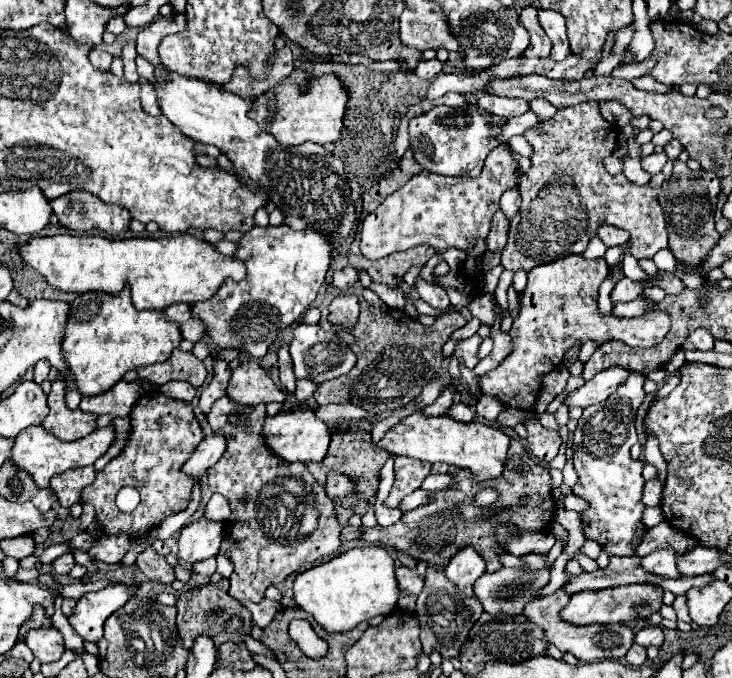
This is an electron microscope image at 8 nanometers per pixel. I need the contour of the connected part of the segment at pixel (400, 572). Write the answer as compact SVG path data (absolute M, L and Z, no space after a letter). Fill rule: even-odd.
M399 567L397 571L397 583L399 583L399 589L403 593L411 593L411 595L419 595L421 589L423 589L423 581L421 577L417 575L417 571L411 571L407 567Z

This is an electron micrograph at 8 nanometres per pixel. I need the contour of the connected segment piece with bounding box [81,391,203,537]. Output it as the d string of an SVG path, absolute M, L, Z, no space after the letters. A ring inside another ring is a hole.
M159 391L147 393L129 415L131 431L123 451L107 463L107 467L97 473L97 479L81 493L81 503L87 499L95 507L95 521L103 525L101 531L105 535L127 533L129 537L147 537L147 533L159 527L171 513L187 509L191 487L195 483L181 473L181 465L203 441L203 431L193 415L191 403L169 399ZM125 485L135 487L141 495L141 503L133 513L121 513L115 505L115 495Z

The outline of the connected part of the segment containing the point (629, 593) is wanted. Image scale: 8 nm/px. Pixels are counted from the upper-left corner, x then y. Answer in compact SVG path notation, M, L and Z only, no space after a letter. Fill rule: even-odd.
M619 585L601 591L579 591L571 595L567 607L561 611L561 619L571 625L591 625L591 623L619 623L635 619L637 615L649 617L661 607L661 589L653 585ZM639 605L639 609L633 609Z

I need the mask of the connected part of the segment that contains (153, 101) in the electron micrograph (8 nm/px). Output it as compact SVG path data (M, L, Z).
M140 77L138 82L141 87L140 100L144 111L151 116L161 115L161 110L157 103L156 94L152 84L144 77Z

